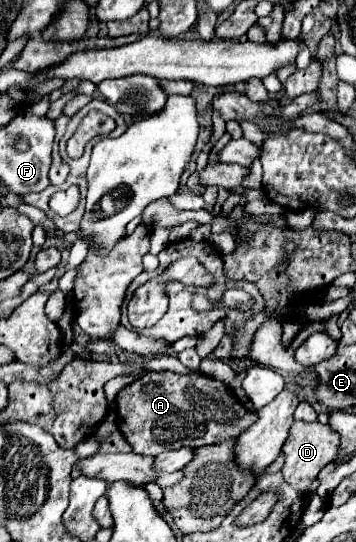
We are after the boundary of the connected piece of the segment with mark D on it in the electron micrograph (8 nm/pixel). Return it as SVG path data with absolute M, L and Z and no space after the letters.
M295 421L291 427L291 433L287 437L287 455L285 455L285 465L283 465L283 477L289 485L297 487L297 493L307 493L311 483L317 479L319 471L333 461L333 457L337 455L337 445L339 445L339 437L337 433L333 433L331 425L323 425L323 423L301 423Z

